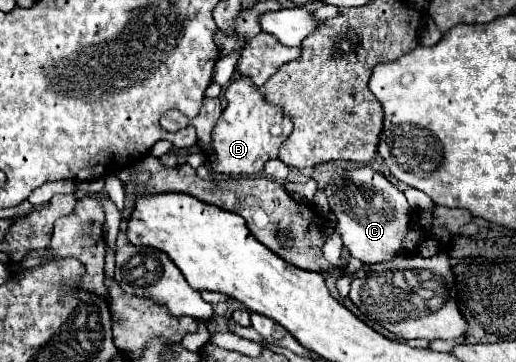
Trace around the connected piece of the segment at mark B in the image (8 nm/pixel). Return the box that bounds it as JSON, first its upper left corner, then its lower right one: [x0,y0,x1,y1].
[211,77,293,175]

